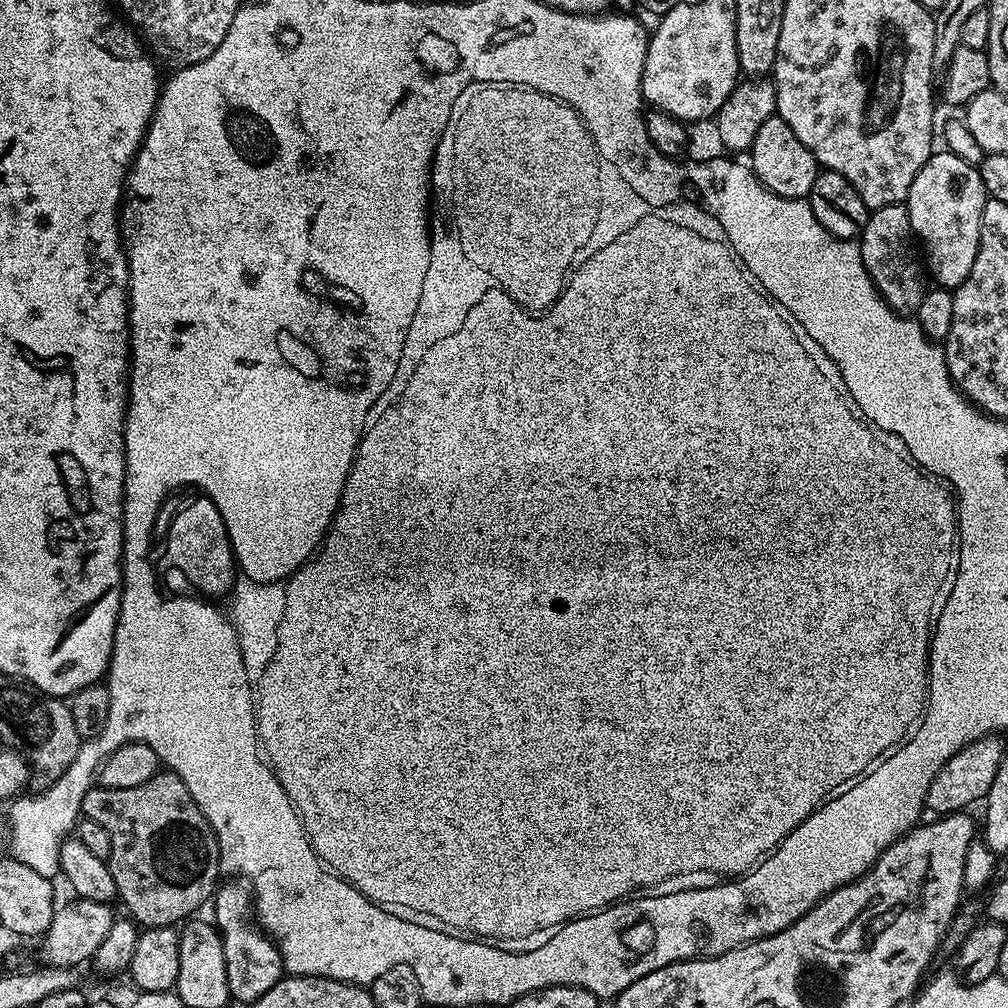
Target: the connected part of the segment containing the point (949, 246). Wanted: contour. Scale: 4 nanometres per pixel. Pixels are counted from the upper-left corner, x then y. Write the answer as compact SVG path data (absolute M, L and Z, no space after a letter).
M937 151L922 166L922 170L918 170L908 191L906 207L915 239L922 245L922 256L926 261L927 271L939 287L955 290L962 282L966 282L970 274L970 266L974 266L974 258L978 254L982 206L985 199L986 193L979 167L962 162L962 158L958 158L953 152Z

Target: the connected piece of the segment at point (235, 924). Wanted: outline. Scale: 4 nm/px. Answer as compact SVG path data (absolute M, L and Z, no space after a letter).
M240 882L228 883L232 884L221 883L214 893L214 905L216 904L214 923L224 943L229 997L235 1003L237 1000L244 1006L250 1006L258 998L262 998L262 994L266 994L270 986L274 986L282 979L285 975L284 963L272 937L257 927L250 915L249 889Z

